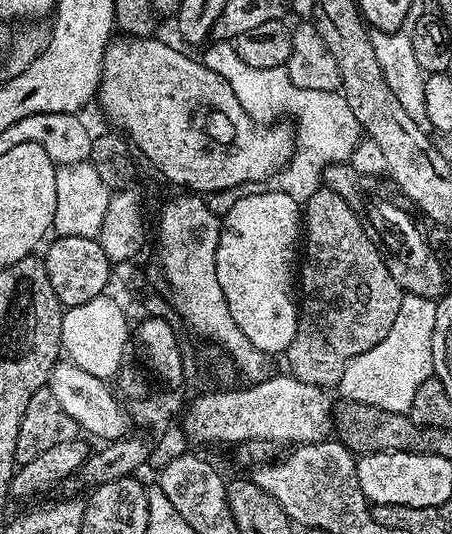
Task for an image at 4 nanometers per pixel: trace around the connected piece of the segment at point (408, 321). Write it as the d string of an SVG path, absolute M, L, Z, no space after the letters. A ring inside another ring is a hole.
M405 294L398 317L386 332L386 337L374 348L362 352L342 372L338 383L343 397L349 402L374 404L374 408L386 408L386 412L403 414L414 400L422 380L433 377L432 341L434 340L434 320L436 302L426 296Z

